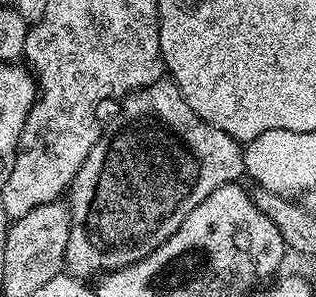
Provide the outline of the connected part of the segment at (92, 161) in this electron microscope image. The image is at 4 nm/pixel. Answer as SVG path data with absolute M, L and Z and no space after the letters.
M164 76L159 81L128 94L126 98L122 99L120 106L123 107L120 108L119 115L108 126L106 123L102 127L97 144L93 144L89 156L85 156L85 164L81 164L77 176L69 187L71 227L63 261L70 273L84 280L90 279L90 274L102 276L108 274L110 270L120 270L129 264L137 264L137 260L141 260L157 248L161 248L161 244L165 244L169 240L169 236L173 236L173 232L177 232L177 228L181 228L185 216L189 216L189 212L193 212L193 208L197 208L197 204L201 204L201 200L205 200L205 196L209 196L209 192L217 192L217 188L230 182L238 183L239 177L244 177L245 174L243 169L244 147L233 136L221 132L221 128L213 128L208 122L201 120L201 116L197 116L197 112L193 112L193 108L189 108L185 96L177 89L170 77Z

